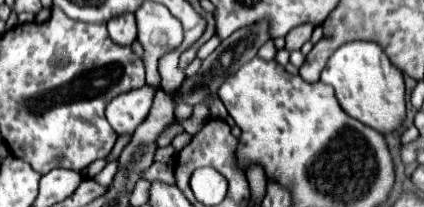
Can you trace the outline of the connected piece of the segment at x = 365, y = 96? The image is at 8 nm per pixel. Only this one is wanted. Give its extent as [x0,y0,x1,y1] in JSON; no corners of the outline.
[320,40,406,134]

